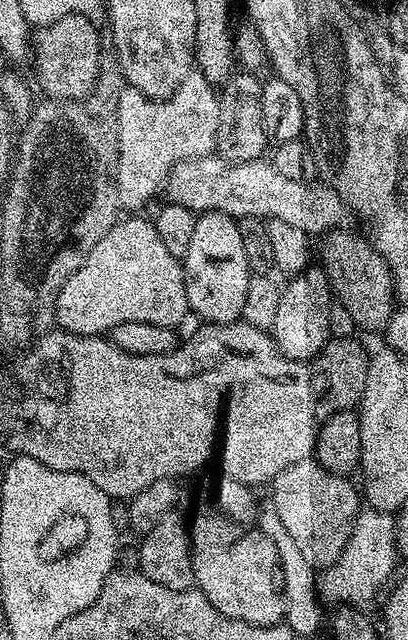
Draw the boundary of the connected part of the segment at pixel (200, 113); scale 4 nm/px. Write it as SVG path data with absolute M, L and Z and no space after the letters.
M198 72L186 74L176 85L175 93L170 98L147 98L140 90L124 88L121 100L117 100L117 172L115 183L119 189L119 205L124 211L139 212L143 205L155 194L155 189L167 181L171 167L183 162L186 158L203 158L215 150L217 124L219 123L219 94L216 87L205 80Z

